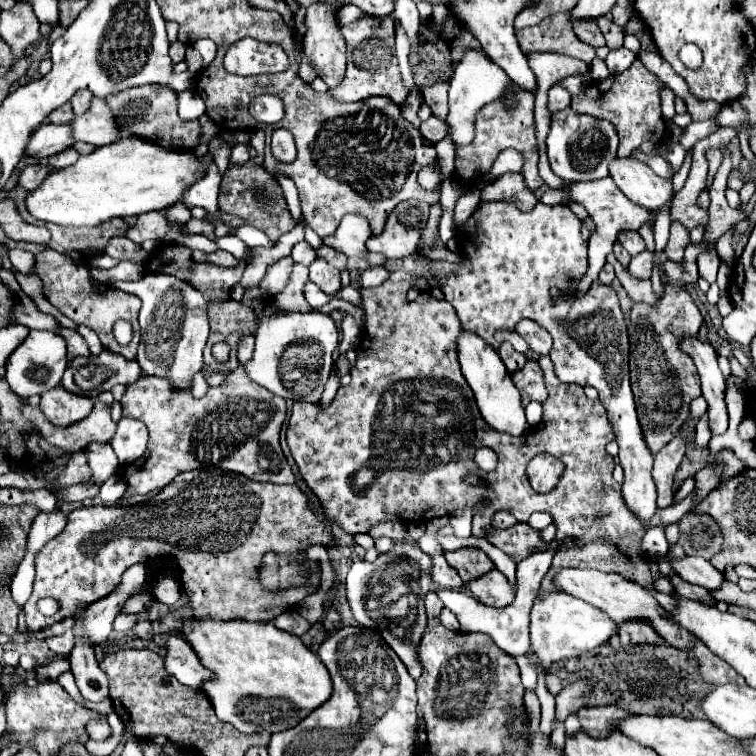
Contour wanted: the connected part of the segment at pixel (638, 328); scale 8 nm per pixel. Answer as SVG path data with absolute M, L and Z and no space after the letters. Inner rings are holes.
M714 185L710 189L710 209L708 209L708 225L704 231L704 237L700 243L688 245L686 255L680 263L666 261L662 263L662 271L666 275L664 293L658 305L648 303L634 303L626 315L628 331L630 331L630 377L632 377L632 391L636 399L636 411L638 419L646 437L646 443L652 453L660 451L682 427L684 419L688 417L690 401L700 395L700 379L694 371L694 361L690 361L690 355L686 355L678 347L678 339L682 335L698 335L698 329L702 325L702 313L696 307L694 299L686 291L688 283L698 281L698 267L696 267L696 255L710 249L710 245L716 245L718 239L732 229L738 221L746 219L746 213L742 209L732 209L724 197Z

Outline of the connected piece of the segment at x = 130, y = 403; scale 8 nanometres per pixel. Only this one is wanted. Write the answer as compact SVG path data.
M236 369L220 387L210 387L202 399L192 397L190 391L170 385L168 379L158 377L140 377L136 383L128 385L120 401L122 416L144 421L149 432L148 459L140 471L128 475L126 493L122 499L134 495L148 495L152 491L164 489L172 479L184 471L192 469L224 469L250 477L252 481L270 481L270 483L296 483L296 477L280 449L280 427L286 419L286 399L270 395L262 385L248 381L242 369Z

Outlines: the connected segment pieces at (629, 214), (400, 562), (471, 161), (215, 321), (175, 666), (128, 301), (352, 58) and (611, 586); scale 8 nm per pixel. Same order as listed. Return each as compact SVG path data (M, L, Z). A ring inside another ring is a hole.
M604 177L604 179L596 179L596 181L578 181L578 183L566 183L558 189L548 189L544 195L542 195L542 201L548 203L548 205L558 205L558 203L566 203L566 201L574 201L574 203L580 203L582 207L586 207L590 219L594 221L596 230L591 233L588 241L588 271L586 275L574 285L574 289L570 291L570 295L574 299L582 299L582 295L586 295L586 291L590 291L590 283L594 283L598 279L598 273L600 269L606 265L606 255L612 253L612 247L614 243L618 241L618 233L620 231L632 231L632 229L640 229L642 223L646 221L652 221L652 213L648 211L648 217L646 217L646 209L644 207L638 207L634 205L630 199L626 199L626 195L614 187L614 181L610 177Z
M398 541L388 553L378 555L374 563L356 561L350 567L348 579L346 579L346 595L348 595L348 603L352 607L354 619L362 627L374 629L376 633L382 635L382 639L394 649L394 653L406 665L412 679L418 679L422 675L422 663L418 663L418 647L420 647L420 639L428 625L428 617L424 611L424 597L434 585L430 567L432 567L432 557L424 553L416 543ZM402 595L410 595L414 599L412 603L414 617L410 615L408 621L394 617L390 611Z
M518 91L516 103L510 109L506 101L494 101L482 107L476 115L474 123L476 135L472 143L462 145L456 149L456 163L454 163L454 179L462 185L462 189L474 189L478 187L478 181L492 169L492 163L500 155L500 151L512 147L522 153L524 157L524 167L522 167L522 177L524 183L530 191L536 191L544 181L538 175L538 145L536 145L536 135L534 135L534 95L530 91Z
M162 253L162 259L160 259L164 265L172 265L174 267L174 275L180 277L180 279L186 279L188 283L192 283L206 299L208 303L208 319L210 319L210 339L206 343L206 349L204 349L204 363L210 367L210 369L234 369L238 365L238 359L236 359L236 345L238 345L238 335L244 331L244 333L256 333L256 313L238 303L238 301L230 301L230 289L234 287L234 283L238 283L242 279L242 273L244 273L244 267L246 263L244 261L238 261L236 267L220 267L220 265L214 265L214 263L196 263L192 261L190 253ZM216 343L228 343L230 345L230 359L220 363L212 357L212 347Z
M170 633L166 635L166 657L164 657L166 671L174 675L180 683L198 689L202 681L210 679L210 671L204 669L192 647L178 635Z
M46 247L42 253L36 255L36 271L44 283L44 291L46 291L46 299L68 319L72 319L76 325L86 325L92 331L98 333L104 349L110 349L114 353L124 355L126 359L134 359L136 357L136 347L141 339L140 327L138 323L138 313L140 311L140 299L136 295L124 293L112 285L92 285L90 277L86 275L86 265L78 263L50 247ZM118 319L126 319L132 323L134 327L134 337L130 341L130 345L118 345L118 341L112 335L112 323L116 323Z
M370 17L344 25L342 33L348 43L348 69L342 83L328 89L330 97L342 103L352 103L372 95L384 95L400 105L406 97L406 89L402 85L398 59L394 53L394 23L388 17Z
M564 567L562 571L558 571L558 575L552 577L554 585L564 591L570 593L598 609L602 609L606 615L610 615L610 619L614 619L616 623L628 621L628 619L646 619L652 623L654 631L672 647L676 649L692 649L694 643L694 635L688 633L686 629L678 627L674 621L668 619L668 613L658 605L658 601L644 589L638 587L638 583L632 583L628 579L624 579L622 575L612 575L612 573L602 573L596 569L574 569L574 567Z

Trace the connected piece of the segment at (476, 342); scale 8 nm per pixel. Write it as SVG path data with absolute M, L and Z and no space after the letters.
M460 331L458 339L456 339L456 349L458 349L458 363L462 369L462 375L474 391L476 405L478 405L484 421L490 427L504 431L504 433L510 433L510 435L522 435L524 431L528 431L528 421L524 417L520 393L514 387L510 373L506 371L502 359L498 357L498 351L492 349L478 335L472 335L472 331Z

